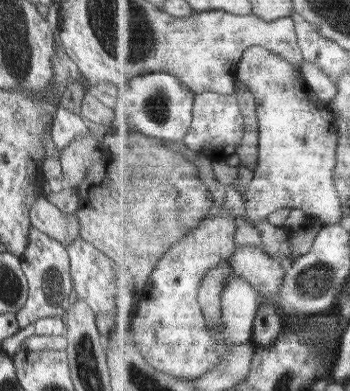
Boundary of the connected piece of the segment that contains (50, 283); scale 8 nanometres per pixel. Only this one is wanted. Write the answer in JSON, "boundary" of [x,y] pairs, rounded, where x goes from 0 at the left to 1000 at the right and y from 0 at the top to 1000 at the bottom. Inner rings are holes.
{"boundary":[[[86,568],[83,621],[60,655],[60,683],[80,719],[83,744],[71,780],[46,801],[57,841],[71,841],[123,811],[180,811],[206,785],[197,760],[209,744],[200,657],[189,632],[160,611],[117,596]]]}

